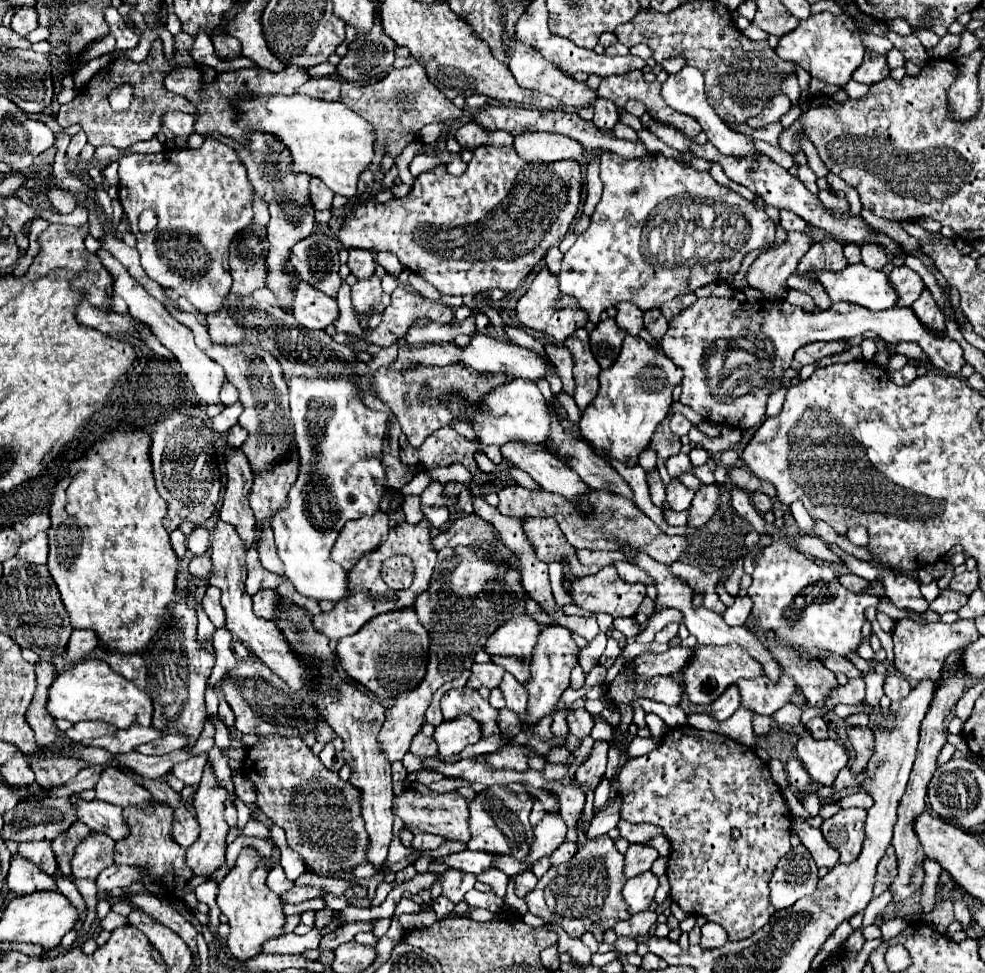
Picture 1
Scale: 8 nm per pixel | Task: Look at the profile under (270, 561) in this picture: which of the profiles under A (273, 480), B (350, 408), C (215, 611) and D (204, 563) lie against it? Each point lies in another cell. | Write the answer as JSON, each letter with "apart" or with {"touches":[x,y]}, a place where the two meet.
{"A":{"touches":[262,534]},"B":{"touches":[278,556]},"C":"apart","D":"apart"}

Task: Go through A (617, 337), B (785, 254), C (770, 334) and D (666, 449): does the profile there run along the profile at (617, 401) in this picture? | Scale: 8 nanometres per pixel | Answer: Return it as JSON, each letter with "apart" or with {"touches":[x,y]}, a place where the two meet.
{"A":{"touches":[617,355]},"B":"apart","C":{"touches":[672,361]},"D":{"touches":[656,428]}}

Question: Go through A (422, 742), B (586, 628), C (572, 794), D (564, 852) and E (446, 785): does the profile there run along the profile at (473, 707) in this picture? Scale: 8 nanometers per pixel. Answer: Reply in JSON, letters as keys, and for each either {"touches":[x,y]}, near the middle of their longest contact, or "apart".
{"A":"apart","B":"apart","C":"apart","D":"apart","E":"apart"}

